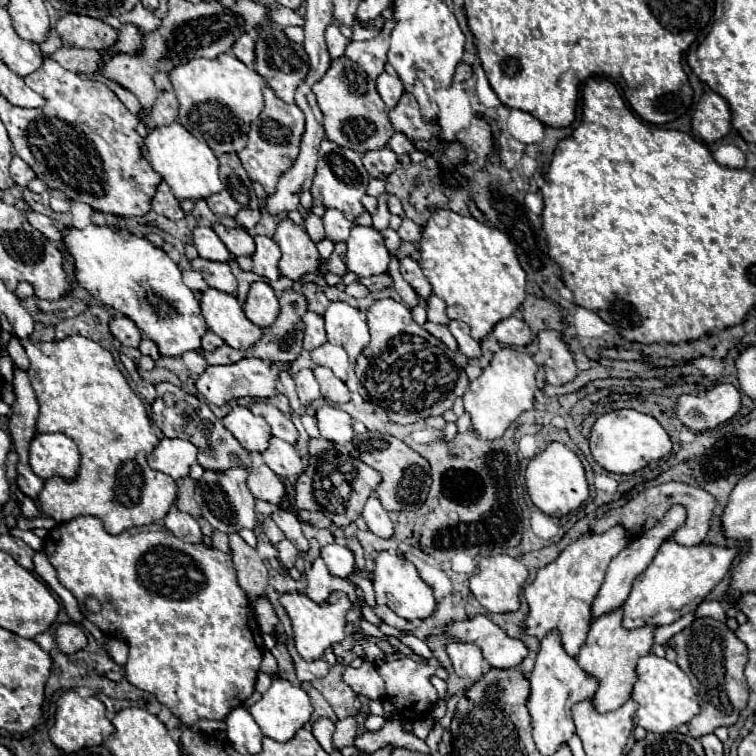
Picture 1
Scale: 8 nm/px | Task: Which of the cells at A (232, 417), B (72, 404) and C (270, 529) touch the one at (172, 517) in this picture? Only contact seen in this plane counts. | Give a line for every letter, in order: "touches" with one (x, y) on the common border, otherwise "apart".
A: apart
B: touches (166, 513)
C: apart

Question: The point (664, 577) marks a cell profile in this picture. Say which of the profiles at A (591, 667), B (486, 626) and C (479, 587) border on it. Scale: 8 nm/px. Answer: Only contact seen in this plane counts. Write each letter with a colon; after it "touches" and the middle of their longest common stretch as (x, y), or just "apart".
A: touches (632, 628)
B: apart
C: apart

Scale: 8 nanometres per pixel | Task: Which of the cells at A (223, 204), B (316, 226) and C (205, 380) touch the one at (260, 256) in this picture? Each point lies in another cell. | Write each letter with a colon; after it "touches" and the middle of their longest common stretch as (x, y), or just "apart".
A: apart
B: apart
C: apart

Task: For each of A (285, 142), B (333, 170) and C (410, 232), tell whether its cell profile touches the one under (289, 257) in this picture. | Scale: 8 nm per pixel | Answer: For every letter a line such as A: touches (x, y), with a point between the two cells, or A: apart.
A: apart
B: apart
C: apart

